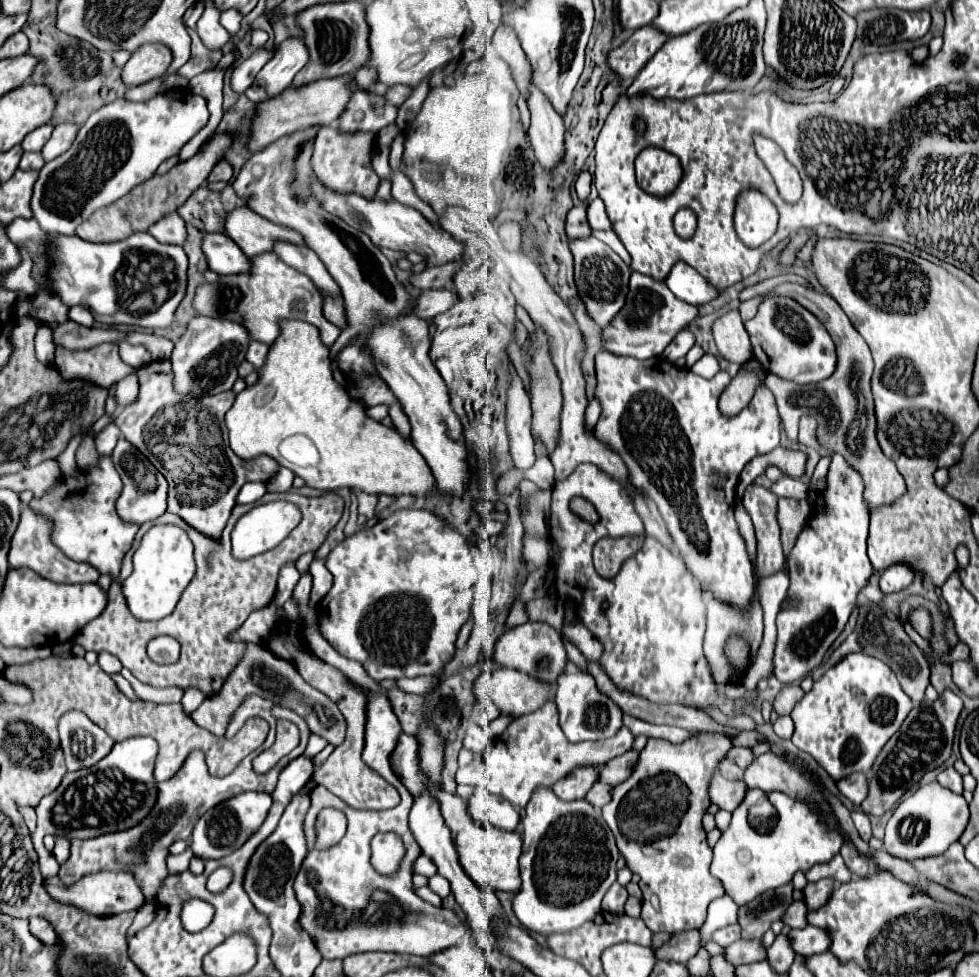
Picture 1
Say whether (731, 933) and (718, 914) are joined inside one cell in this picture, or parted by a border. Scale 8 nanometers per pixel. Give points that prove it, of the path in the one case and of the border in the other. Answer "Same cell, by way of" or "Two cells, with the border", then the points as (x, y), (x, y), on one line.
Two cells, with the border (710, 941), (711, 936), (713, 935), (713, 932), (715, 932), (715, 930), (737, 923)

